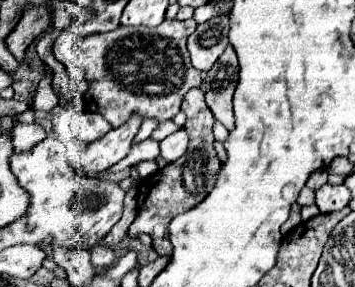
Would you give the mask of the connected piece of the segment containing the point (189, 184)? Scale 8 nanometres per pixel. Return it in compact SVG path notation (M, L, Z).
M199 87L191 89L183 99L181 111L187 115L185 131L189 135L189 149L177 161L169 163L165 169L149 175L147 179L143 179L139 183L139 187L137 187L137 215L129 227L131 239L137 239L141 233L147 233L153 239L153 249L157 251L157 255L171 255L171 241L167 235L167 227L169 227L171 219L175 215L185 213L187 209L199 205L207 197L207 193L215 187L217 175L221 171L221 161L219 161L217 151L213 147L213 143L215 143L215 137L213 137L215 117L205 103L205 93Z

